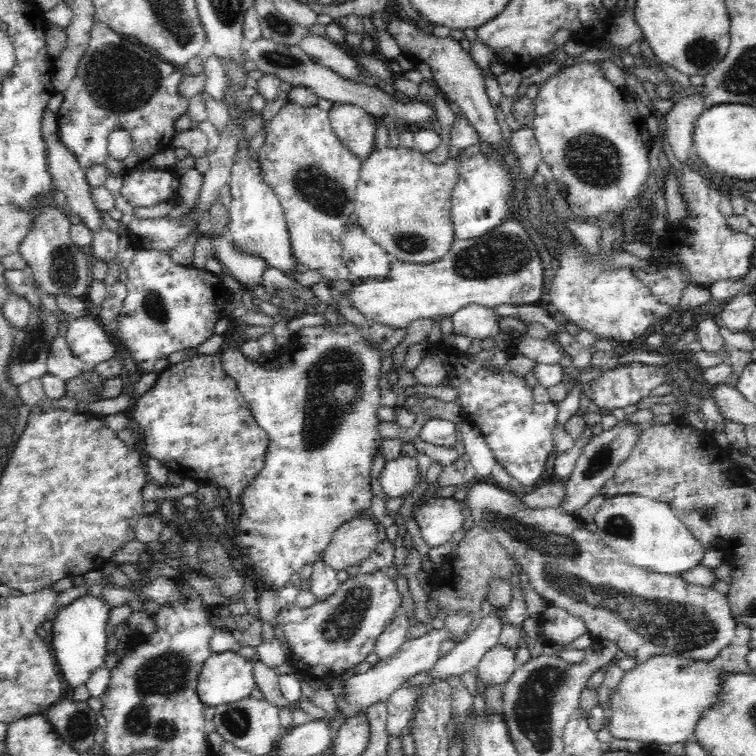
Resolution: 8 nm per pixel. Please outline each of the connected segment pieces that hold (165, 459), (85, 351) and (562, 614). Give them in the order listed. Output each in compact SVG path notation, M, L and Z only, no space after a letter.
M220 350L210 355L193 353L188 360L170 364L159 374L154 386L134 400L136 406L132 406L134 410L130 412L144 432L145 450L150 457L162 462L183 479L190 478L199 483L212 482L216 488L226 488L231 502L229 515L238 518L242 513L242 494L254 481L254 474L264 468L270 439L254 419L249 402L238 388L236 379L224 370L220 362L221 356Z
M88 315L68 320L66 343L74 355L92 367L100 362L116 358L116 346L112 336L108 336L105 328L98 328L96 315Z
M548 606L538 617L538 627L544 640L548 638L554 645L569 646L579 636L587 634L582 618L570 614L562 606Z

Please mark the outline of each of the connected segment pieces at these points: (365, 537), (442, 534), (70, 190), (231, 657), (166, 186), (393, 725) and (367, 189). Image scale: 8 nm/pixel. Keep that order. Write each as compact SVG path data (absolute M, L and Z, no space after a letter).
M356 515L338 527L330 544L322 552L321 560L336 572L359 565L374 552L379 542L377 532L376 522L372 518Z
M432 497L419 506L419 513L416 515L416 522L420 527L420 532L424 542L430 546L438 546L444 544L454 534L454 532L462 528L462 524L467 513L462 501L455 500L453 497Z
M46 108L42 119L41 132L48 146L48 154L46 154L46 163L48 172L52 177L52 185L56 191L60 191L64 195L66 211L77 214L81 218L81 222L90 228L90 231L96 232L98 227L103 224L103 218L99 208L93 203L90 193L91 187L86 180L85 169L80 166L76 156L71 152L66 145L61 142L58 127L58 115L56 112Z
M236 651L208 655L198 678L200 700L208 706L220 706L246 698L257 686L250 659Z
M134 168L122 175L121 194L133 207L150 208L174 198L180 187L180 177L167 168Z
M401 687L392 692L386 701L388 718L385 728L386 736L389 740L392 736L401 736L407 732L410 721L412 720L420 691L414 687Z
M480 142L468 146L444 164L432 164L416 150L387 148L375 150L363 162L355 191L358 224L372 240L401 262L430 264L449 251L455 238L451 222L450 195L458 180L458 162L478 154Z

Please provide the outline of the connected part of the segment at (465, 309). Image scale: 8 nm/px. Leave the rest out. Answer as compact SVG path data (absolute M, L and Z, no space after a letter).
M470 303L454 311L451 318L454 325L453 332L456 334L484 340L500 332L499 317L493 307Z

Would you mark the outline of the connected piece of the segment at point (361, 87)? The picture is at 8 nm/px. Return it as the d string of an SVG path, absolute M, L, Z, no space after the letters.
M264 37L246 45L246 58L255 62L258 70L262 73L272 73L280 81L290 82L292 86L306 86L312 88L318 98L330 100L333 103L354 103L354 106L361 106L374 116L390 115L392 118L400 118L405 123L421 123L435 116L434 105L424 103L422 100L409 100L400 102L394 96L386 94L378 87L369 86L365 83L356 83L342 77L338 73L328 69L322 63L314 62L298 45L278 44Z

